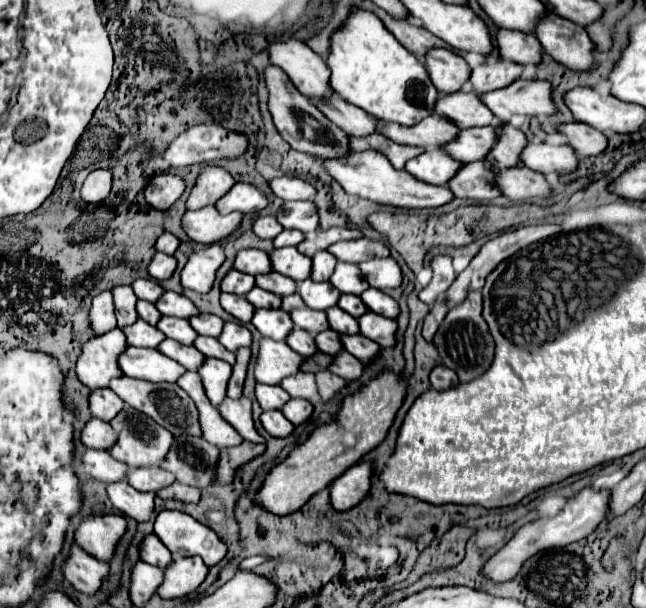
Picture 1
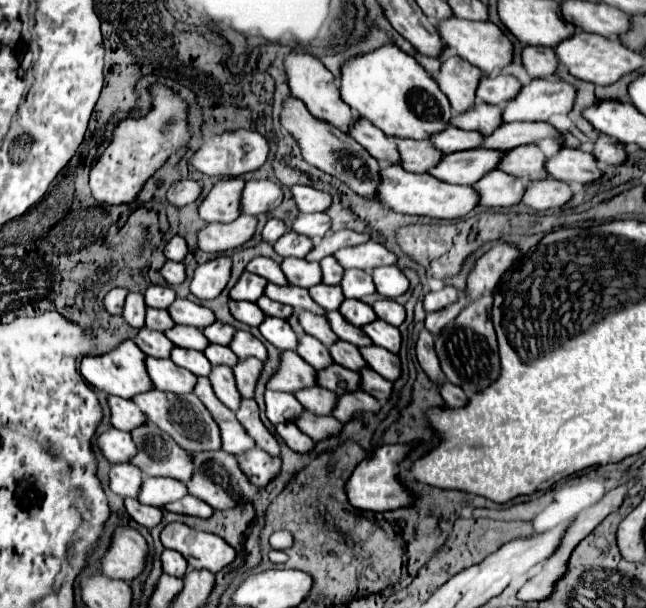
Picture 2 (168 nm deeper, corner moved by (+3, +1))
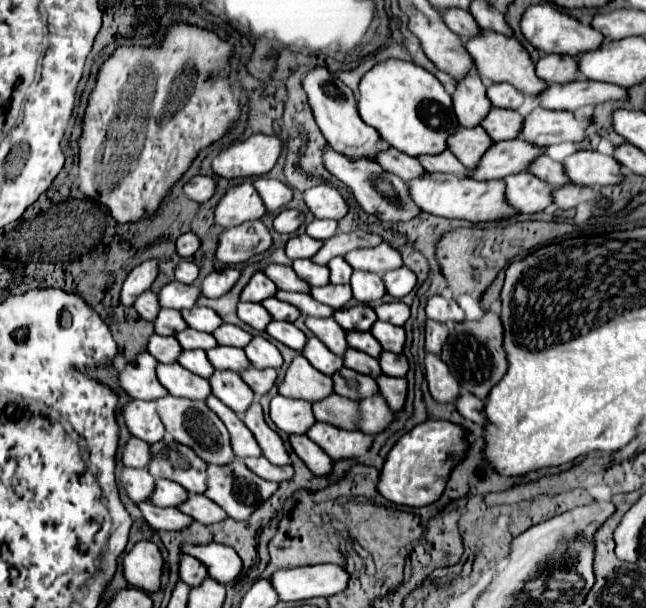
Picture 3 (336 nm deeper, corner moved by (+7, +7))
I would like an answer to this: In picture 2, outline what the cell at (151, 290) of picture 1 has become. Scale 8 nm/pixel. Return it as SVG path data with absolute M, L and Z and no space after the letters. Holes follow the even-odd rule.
M150 286L144 292L144 296L146 296L146 304L150 308L168 308L178 298L176 292L168 286Z

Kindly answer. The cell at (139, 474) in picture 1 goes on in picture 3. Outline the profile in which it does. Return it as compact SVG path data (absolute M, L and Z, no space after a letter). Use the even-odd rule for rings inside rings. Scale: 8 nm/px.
M156 480L156 488L150 494L150 502L154 506L178 506L188 498L186 488L174 484L172 480Z

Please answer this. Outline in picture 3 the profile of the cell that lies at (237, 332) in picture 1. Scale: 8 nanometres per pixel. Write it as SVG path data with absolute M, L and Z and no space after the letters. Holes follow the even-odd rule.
M252 336L250 344L244 348L244 352L246 352L250 364L256 368L272 366L278 370L282 366L282 356L280 356L278 348L264 336Z

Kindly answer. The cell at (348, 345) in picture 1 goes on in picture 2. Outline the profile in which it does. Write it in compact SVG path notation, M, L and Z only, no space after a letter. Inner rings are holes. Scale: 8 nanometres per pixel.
M366 346L360 350L362 356L366 356L366 362L372 370L376 370L380 376L388 378L388 380L398 380L402 370L400 370L400 358L392 352L386 352L378 346Z

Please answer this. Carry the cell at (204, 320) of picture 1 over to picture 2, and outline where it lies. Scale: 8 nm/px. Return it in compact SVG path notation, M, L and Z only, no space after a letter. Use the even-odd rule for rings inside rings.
M214 322L214 326L208 326L208 330L204 330L204 336L212 342L212 344L220 344L220 346L228 346L232 342L236 328L224 322Z

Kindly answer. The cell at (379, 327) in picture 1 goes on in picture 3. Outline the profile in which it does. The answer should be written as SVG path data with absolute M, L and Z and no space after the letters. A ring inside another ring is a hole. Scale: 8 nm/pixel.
M376 320L374 326L370 328L370 334L382 344L384 350L390 350L394 354L400 354L402 348L404 348L406 334L404 334L404 328L400 328L400 326L394 326L390 322Z

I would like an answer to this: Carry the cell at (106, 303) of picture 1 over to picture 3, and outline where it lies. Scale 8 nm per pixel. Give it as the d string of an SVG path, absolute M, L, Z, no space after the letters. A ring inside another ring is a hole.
M148 260L148 262L142 262L140 266L136 266L128 274L128 278L124 280L124 284L122 284L120 304L132 306L132 302L136 300L136 296L150 288L150 284L154 282L156 274L158 274L158 264L154 260Z

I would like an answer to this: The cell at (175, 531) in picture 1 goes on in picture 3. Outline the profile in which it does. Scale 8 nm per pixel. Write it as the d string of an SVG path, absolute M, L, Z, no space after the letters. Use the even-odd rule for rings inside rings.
M182 544L180 548L184 554L202 560L202 564L206 564L208 568L208 574L220 584L232 582L242 570L242 560L234 552L234 548L226 544Z

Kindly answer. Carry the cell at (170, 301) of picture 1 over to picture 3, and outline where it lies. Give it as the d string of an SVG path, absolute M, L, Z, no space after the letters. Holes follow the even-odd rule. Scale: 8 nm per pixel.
M194 306L190 310L182 310L180 314L190 328L200 332L214 332L222 324L222 318L212 308L206 306Z

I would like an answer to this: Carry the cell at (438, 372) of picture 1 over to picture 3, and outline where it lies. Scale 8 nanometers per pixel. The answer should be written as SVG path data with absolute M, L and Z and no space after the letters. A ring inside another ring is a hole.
M466 392L466 394L460 394L456 400L454 400L454 406L456 410L466 418L466 420L472 420L476 424L484 424L486 422L486 416L484 416L484 404L480 398L476 398L474 394Z

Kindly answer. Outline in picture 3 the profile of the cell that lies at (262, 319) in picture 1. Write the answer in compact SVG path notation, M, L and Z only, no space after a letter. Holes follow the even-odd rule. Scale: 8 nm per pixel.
M270 320L270 324L266 326L266 334L286 346L290 346L292 350L302 350L306 344L306 336L302 330L298 330L292 322L282 322L282 320Z

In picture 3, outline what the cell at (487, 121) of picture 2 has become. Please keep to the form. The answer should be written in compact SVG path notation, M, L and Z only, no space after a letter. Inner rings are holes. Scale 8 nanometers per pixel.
M492 108L486 114L486 120L482 120L482 128L490 134L494 142L498 140L512 140L520 134L522 128L522 114L518 110L502 110L502 108Z

